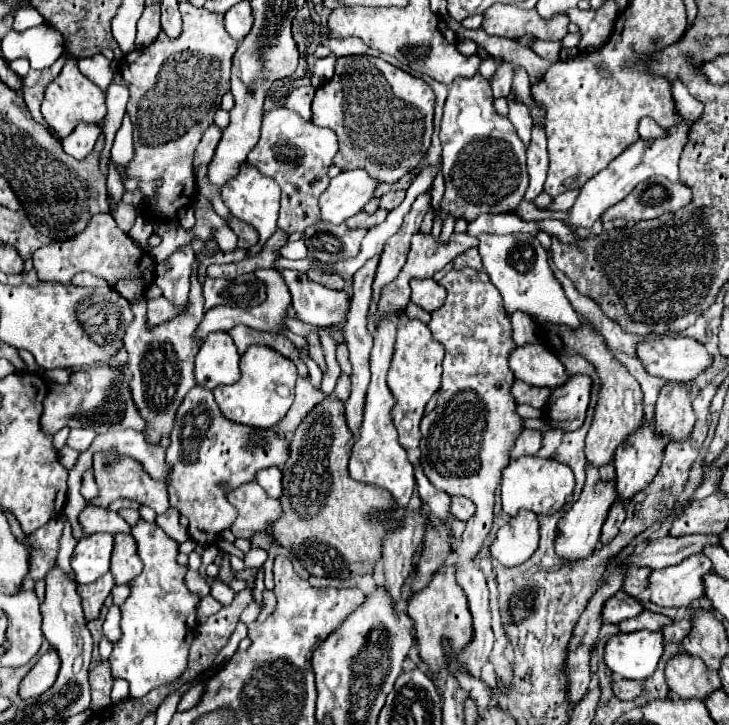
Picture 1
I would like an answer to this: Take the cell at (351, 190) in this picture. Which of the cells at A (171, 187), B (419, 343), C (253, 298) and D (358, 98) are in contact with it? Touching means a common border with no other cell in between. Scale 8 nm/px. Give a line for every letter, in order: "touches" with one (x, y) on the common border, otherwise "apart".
A: apart
B: apart
C: apart
D: touches (365, 170)

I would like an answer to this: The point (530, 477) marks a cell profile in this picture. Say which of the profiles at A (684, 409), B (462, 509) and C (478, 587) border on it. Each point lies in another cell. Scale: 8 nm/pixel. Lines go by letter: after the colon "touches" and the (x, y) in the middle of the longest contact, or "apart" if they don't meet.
A: apart
B: apart
C: touches (501, 473)

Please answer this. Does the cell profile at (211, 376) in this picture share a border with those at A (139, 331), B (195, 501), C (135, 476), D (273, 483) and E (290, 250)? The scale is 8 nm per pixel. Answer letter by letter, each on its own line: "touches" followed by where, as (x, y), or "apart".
A: touches (194, 364)
B: touches (204, 388)
C: apart
D: apart
E: apart

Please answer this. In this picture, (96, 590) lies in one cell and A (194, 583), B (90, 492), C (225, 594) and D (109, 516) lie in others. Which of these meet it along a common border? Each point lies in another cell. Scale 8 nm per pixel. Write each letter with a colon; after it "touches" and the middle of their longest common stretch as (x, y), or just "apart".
A: apart
B: apart
C: apart
D: apart

